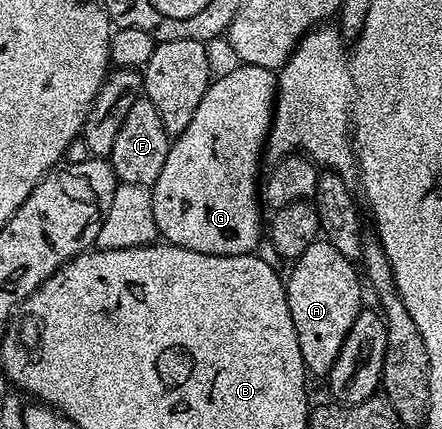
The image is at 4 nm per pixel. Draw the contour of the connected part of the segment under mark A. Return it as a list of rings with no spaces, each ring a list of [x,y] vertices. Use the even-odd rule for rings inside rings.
[[[323,238],[306,247],[291,268],[292,273],[286,276],[286,287],[290,318],[294,318],[294,330],[298,334],[298,350],[302,350],[305,369],[313,377],[324,378],[334,366],[346,336],[361,312],[362,276],[353,261],[342,258],[342,254]]]

